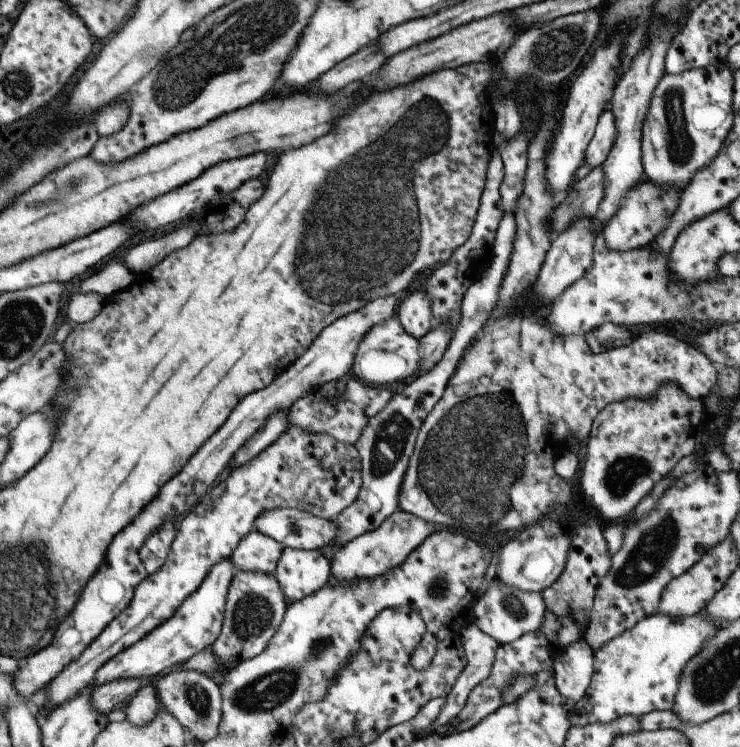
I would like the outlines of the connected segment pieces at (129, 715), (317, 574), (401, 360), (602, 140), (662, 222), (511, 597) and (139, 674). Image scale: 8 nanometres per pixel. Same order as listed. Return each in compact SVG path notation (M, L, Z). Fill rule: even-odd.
M153 685L143 687L131 698L125 708L124 720L136 727L144 727L149 724L153 717L158 713L159 700Z
M284 547L273 575L286 601L292 603L316 593L328 581L330 561L317 550Z
M396 316L372 326L357 345L351 370L357 381L373 387L401 385L418 367L418 340L406 334Z
M608 107L599 115L593 136L588 142L584 152L584 163L590 166L590 170L601 165L604 158L609 154L616 137L614 116Z
M645 176L628 188L623 195L620 207L610 216L607 223L602 226L607 248L612 251L630 251L636 248L647 247L657 235L664 231L671 215L680 203L680 190L671 185L658 185Z
M491 579L479 594L476 603L472 606L474 624L477 628L494 638L499 645L514 641L522 634L534 631L541 626L541 619L545 610L544 600L540 592L522 591L507 586L499 579Z
M229 557L216 562L201 584L183 600L165 622L102 664L94 673L92 684L99 686L117 679L151 678L155 674L158 675L163 668L180 664L196 652L210 646L217 638L222 625L226 594L234 572Z

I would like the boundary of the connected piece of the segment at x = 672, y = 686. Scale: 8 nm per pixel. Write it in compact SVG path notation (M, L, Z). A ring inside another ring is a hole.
M655 612L638 620L631 628L614 636L593 652L591 682L588 684L585 696L579 699L581 710L577 714L569 712L570 723L572 725L606 723L623 715L640 717L654 710L671 711L683 667L700 651L705 641L713 638L719 628L721 626L718 626L715 619L697 613L691 616L674 617Z

